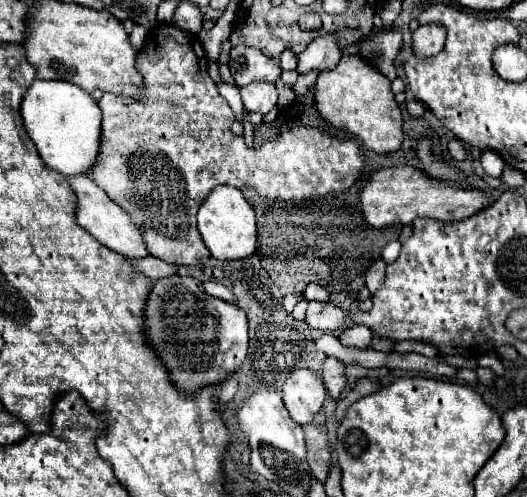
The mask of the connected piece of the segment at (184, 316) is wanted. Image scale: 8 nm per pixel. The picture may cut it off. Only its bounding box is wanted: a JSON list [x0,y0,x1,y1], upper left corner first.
[145,276,247,392]

